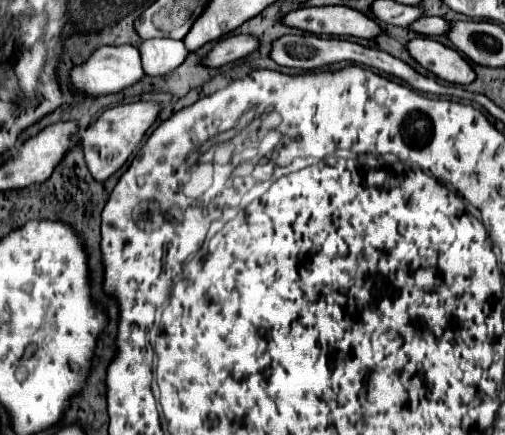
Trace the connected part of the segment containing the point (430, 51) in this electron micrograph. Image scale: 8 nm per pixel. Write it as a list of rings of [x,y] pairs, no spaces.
[[[415,37],[405,45],[405,49],[421,67],[429,69],[443,81],[467,85],[475,79],[471,65],[455,49],[435,39]]]

